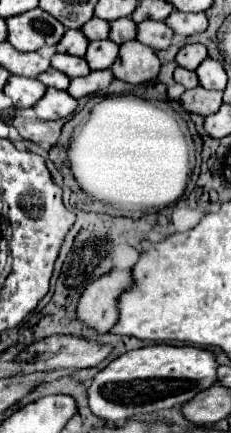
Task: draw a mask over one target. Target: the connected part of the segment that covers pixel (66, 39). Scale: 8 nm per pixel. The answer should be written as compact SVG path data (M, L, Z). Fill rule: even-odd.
M67 30L65 36L61 38L61 44L57 44L57 52L61 54L71 54L71 56L85 56L89 40L83 36L79 30Z

